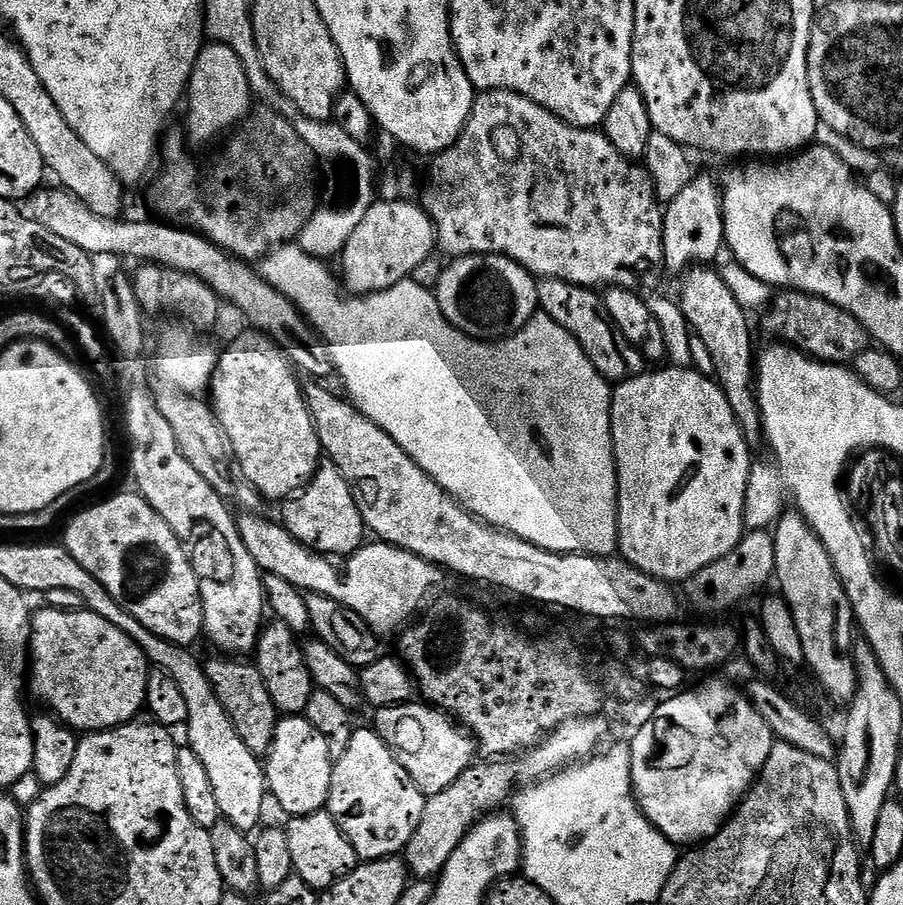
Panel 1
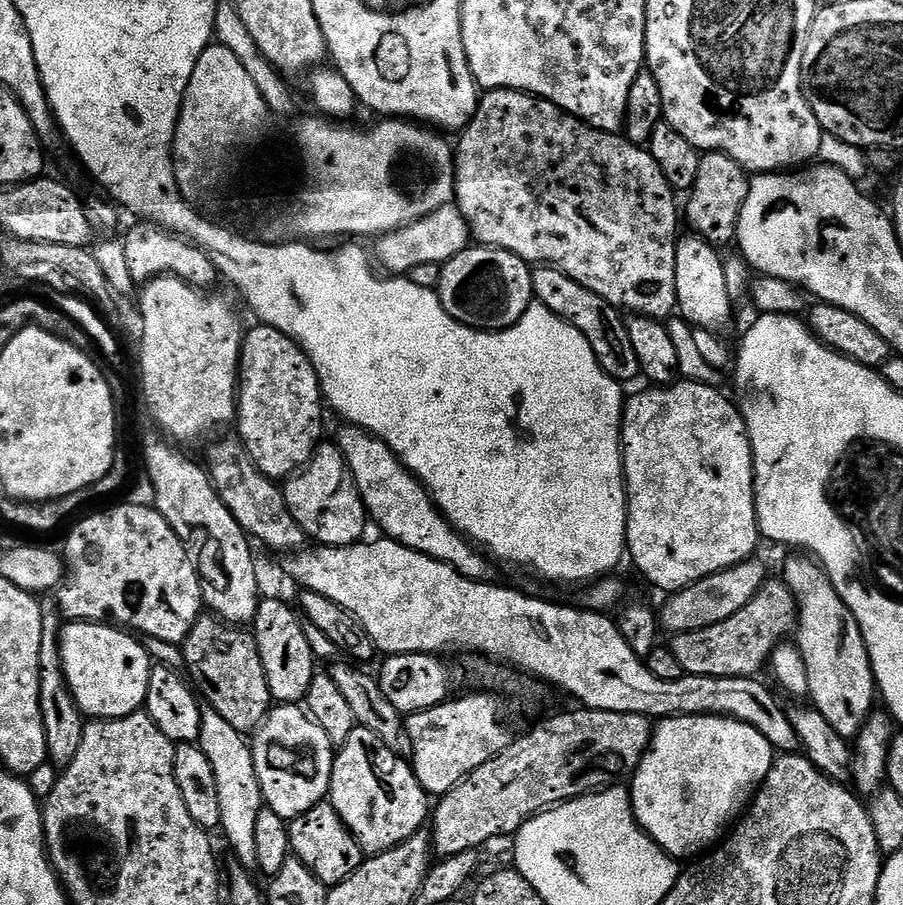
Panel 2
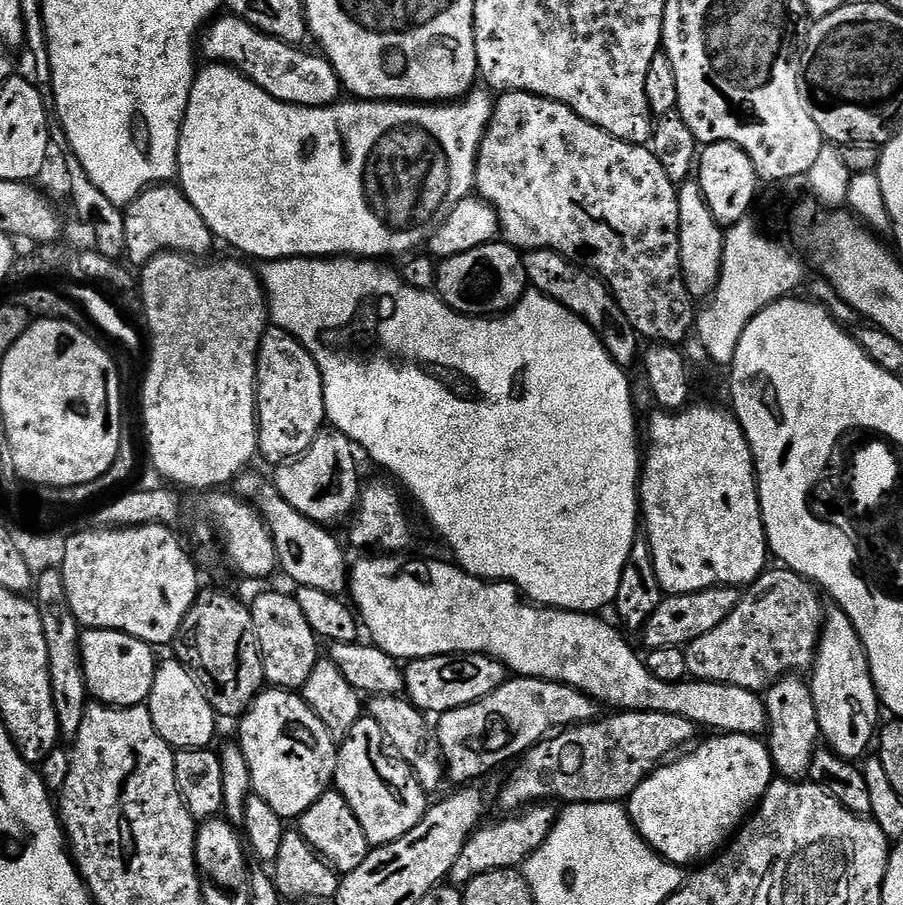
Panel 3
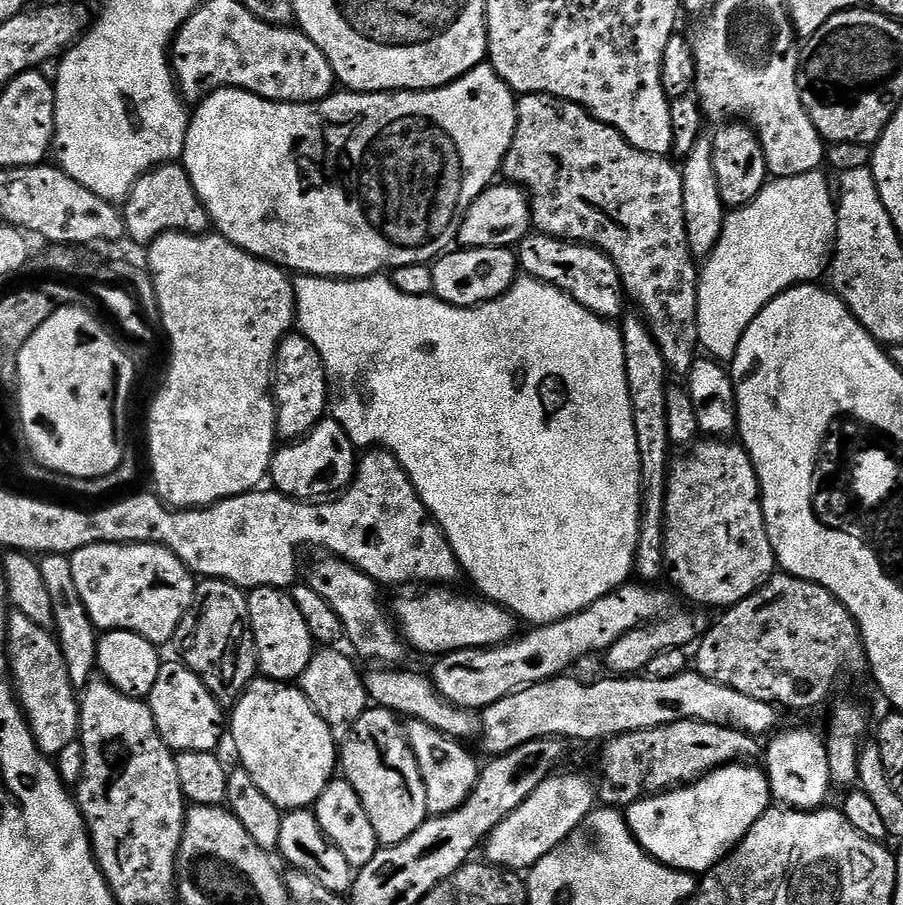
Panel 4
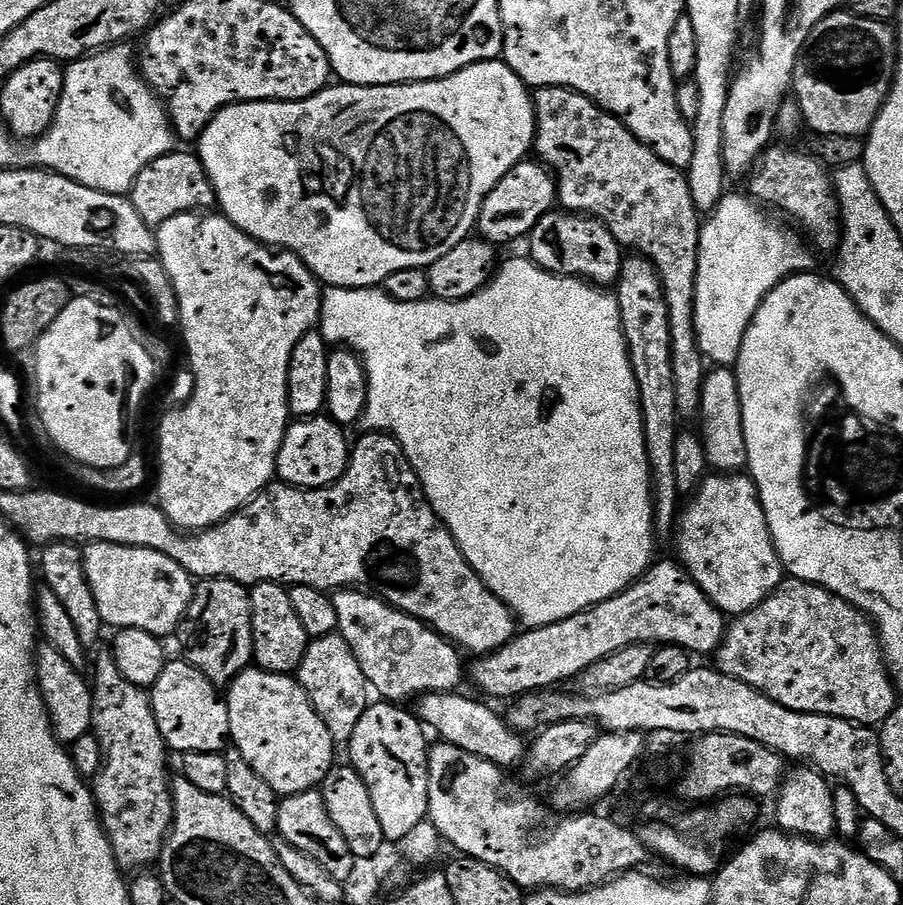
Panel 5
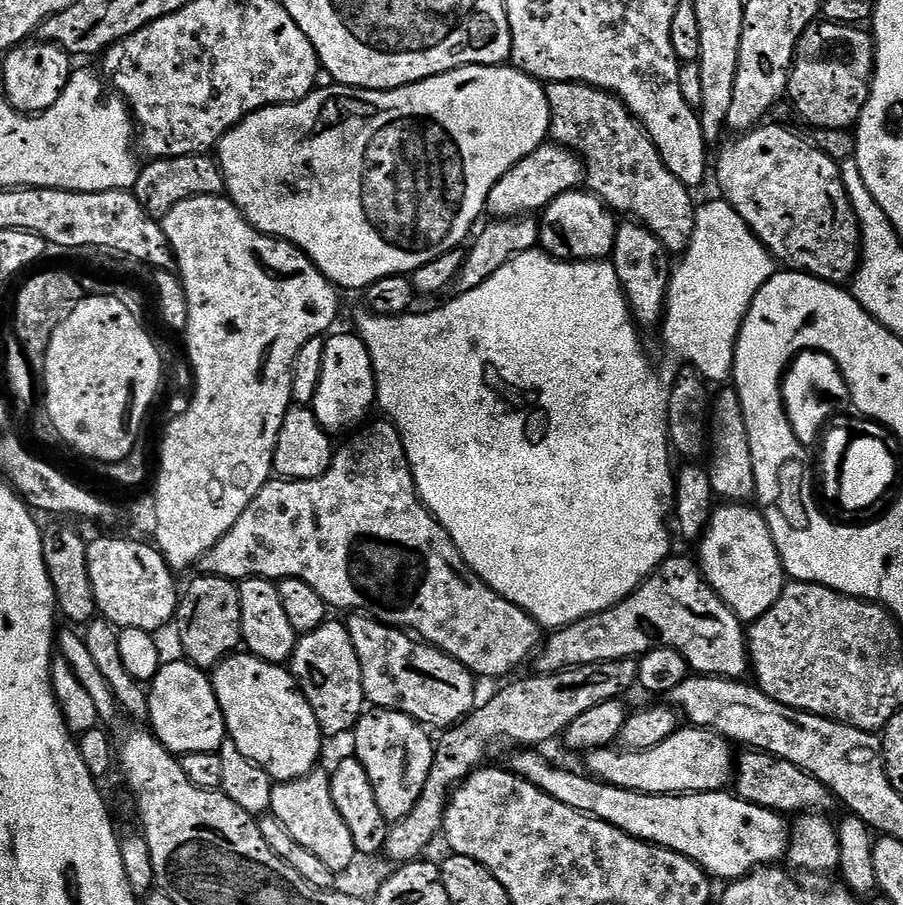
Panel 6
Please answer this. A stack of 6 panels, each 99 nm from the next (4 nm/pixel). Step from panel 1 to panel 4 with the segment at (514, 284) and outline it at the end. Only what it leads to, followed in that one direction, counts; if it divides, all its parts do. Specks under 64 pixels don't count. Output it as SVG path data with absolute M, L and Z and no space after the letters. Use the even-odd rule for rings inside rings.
M465 248L449 250L431 265L434 295L455 308L477 308L505 296L518 279L518 256L512 248Z

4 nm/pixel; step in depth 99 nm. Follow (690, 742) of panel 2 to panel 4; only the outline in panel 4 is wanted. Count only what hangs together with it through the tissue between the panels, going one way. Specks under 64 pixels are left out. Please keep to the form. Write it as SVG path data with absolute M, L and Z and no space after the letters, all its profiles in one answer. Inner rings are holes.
M752 762L724 764L693 784L657 792L628 805L626 819L633 838L666 866L693 874L709 872L739 844L764 811L773 807L767 771L754 765Z

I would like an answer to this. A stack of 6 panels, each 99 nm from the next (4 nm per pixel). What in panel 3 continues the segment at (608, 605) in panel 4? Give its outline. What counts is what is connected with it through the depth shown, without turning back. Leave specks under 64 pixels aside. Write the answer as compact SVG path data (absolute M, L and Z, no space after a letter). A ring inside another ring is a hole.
M457 652L455 656L431 656L407 661L404 668L404 692L412 705L421 712L439 714L486 698L498 690L505 679L504 665L494 658L473 652Z

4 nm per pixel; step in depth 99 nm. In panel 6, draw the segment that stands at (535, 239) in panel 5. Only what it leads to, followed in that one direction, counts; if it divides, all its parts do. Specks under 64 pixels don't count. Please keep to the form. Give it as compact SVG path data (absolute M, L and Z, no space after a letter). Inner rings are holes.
M587 190L563 192L558 198L554 198L554 202L545 206L538 223L539 247L555 260L607 261L614 250L618 216L595 192Z

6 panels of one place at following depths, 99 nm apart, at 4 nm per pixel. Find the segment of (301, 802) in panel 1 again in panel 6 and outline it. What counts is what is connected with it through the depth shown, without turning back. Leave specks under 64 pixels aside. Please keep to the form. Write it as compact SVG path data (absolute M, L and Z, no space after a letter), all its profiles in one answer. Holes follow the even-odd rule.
M251 654L240 655L226 657L216 665L210 676L218 706L224 715L227 739L232 740L234 746L238 746L238 750L250 758L250 762L262 766L262 770L266 770L273 781L283 782L309 776L320 763L322 741L318 718L314 718L314 710L310 710L310 702L306 702L287 667L271 664Z

